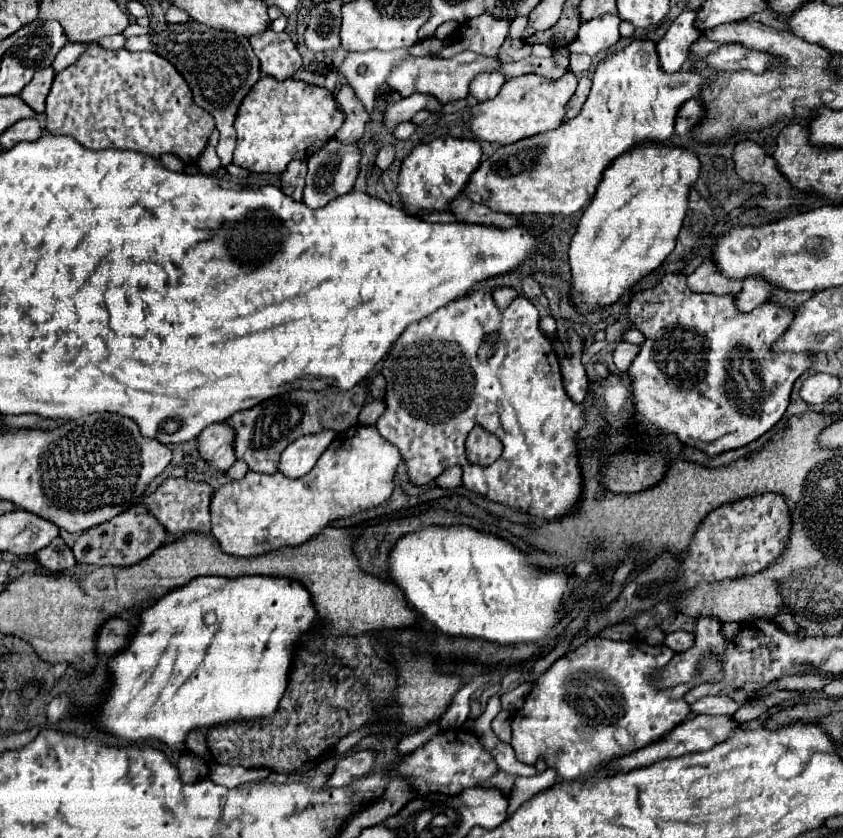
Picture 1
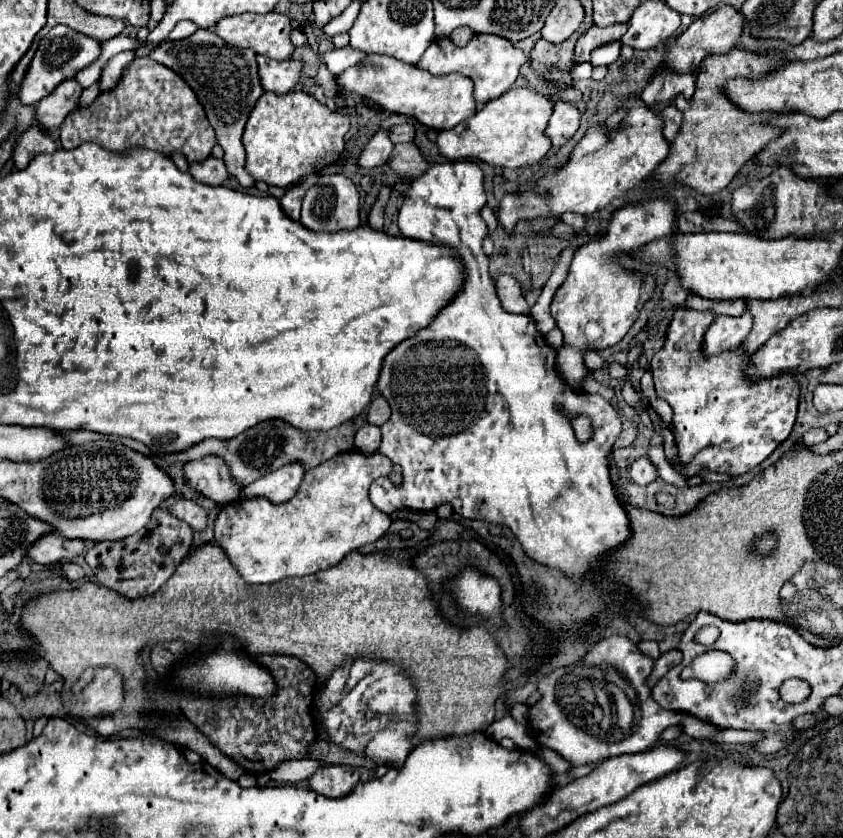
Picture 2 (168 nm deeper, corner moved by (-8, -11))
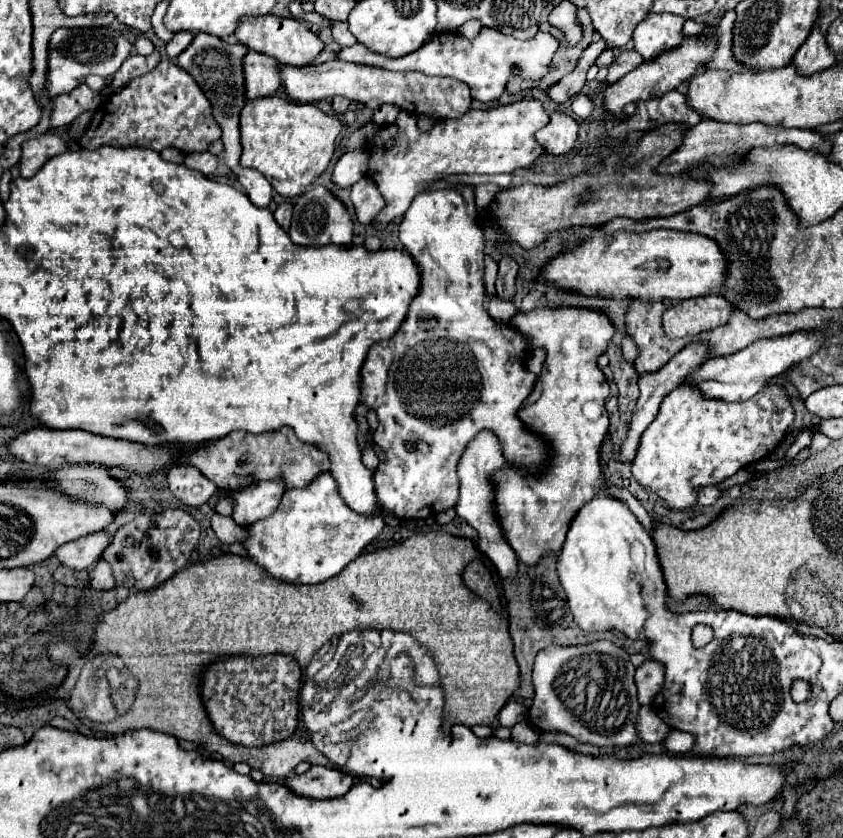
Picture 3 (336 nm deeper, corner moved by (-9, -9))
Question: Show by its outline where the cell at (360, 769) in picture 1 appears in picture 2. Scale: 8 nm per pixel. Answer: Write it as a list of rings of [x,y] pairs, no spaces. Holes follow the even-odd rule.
[[[326,765],[314,777],[310,777],[310,789],[324,797],[344,797],[356,787],[358,781],[360,773],[356,767]]]

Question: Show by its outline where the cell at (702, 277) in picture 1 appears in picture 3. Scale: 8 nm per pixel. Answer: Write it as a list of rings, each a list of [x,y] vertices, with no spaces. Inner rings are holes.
[[[721,295],[685,299],[671,305],[663,315],[663,331],[671,339],[711,331],[727,323],[731,305]]]

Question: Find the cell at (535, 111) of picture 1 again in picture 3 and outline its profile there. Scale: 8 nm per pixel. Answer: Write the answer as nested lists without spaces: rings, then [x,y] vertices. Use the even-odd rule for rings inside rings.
[[[535,99],[497,105],[487,111],[469,109],[459,119],[439,119],[429,131],[419,131],[417,119],[407,111],[399,111],[395,123],[381,127],[381,131],[377,131],[367,143],[371,155],[369,179],[385,199],[385,207],[371,225],[375,229],[385,229],[395,219],[401,219],[417,193],[429,189],[435,181],[445,179],[447,175],[493,175],[531,167],[543,153],[533,135],[547,123],[549,115]]]

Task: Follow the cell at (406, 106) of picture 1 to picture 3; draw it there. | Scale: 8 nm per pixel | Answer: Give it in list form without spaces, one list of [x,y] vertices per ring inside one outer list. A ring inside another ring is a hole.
[[[357,149],[357,151],[349,151],[345,153],[333,169],[333,183],[341,189],[349,189],[353,187],[359,179],[363,179],[367,175],[367,167],[369,165],[369,153],[367,149]]]

